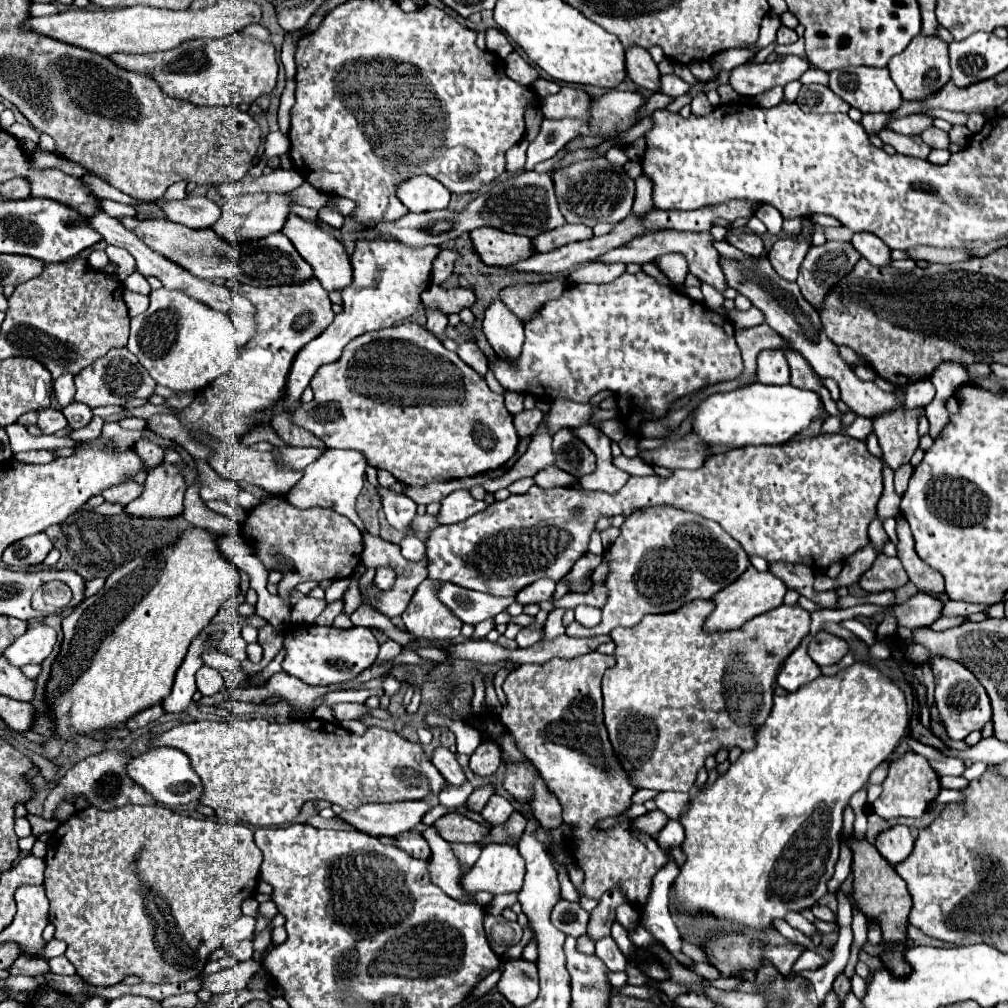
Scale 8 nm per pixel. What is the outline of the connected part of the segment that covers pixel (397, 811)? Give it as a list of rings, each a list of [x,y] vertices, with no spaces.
[[[398,801],[398,803],[368,803],[360,807],[360,811],[346,813],[342,811],[340,817],[354,825],[358,831],[370,833],[374,837],[394,837],[398,833],[412,830],[422,817],[432,809],[428,801]]]

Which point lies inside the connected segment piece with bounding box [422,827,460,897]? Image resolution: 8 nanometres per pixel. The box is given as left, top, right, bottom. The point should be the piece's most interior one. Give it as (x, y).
(445, 872)

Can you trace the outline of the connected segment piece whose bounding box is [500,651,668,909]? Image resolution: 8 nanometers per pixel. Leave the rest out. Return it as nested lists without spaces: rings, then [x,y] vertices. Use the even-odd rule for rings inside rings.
[[[598,651],[574,659],[554,657],[542,665],[518,665],[504,681],[508,701],[500,711],[500,719],[556,793],[564,821],[576,827],[570,849],[586,875],[582,893],[600,899],[610,887],[618,885],[626,893],[628,903],[642,909],[650,893],[650,879],[666,863],[666,853],[650,835],[632,831],[628,819],[618,821],[608,831],[598,833],[594,829],[604,817],[620,817],[630,807],[630,797],[636,791],[618,767],[602,721],[600,681],[604,671],[614,665],[616,659],[612,655]]]

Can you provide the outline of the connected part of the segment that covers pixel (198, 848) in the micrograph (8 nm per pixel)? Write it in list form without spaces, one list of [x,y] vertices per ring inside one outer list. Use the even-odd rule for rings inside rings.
[[[126,805],[114,811],[98,811],[96,807],[86,807],[76,811],[68,821],[60,823],[60,827],[48,839],[46,853],[46,895],[50,899],[50,923],[56,927],[56,939],[68,943],[66,957],[76,967],[76,973],[92,983],[92,985],[116,985],[126,975],[138,975],[148,983],[164,983],[164,981],[188,981],[194,979],[206,965],[208,955],[218,949],[224,941],[224,929],[232,925],[242,915],[242,901],[256,893],[258,885],[258,867],[262,863],[262,853],[254,843],[254,831],[242,823],[226,823],[226,821],[204,821],[186,815],[178,815],[166,807],[150,807],[150,805]]]

